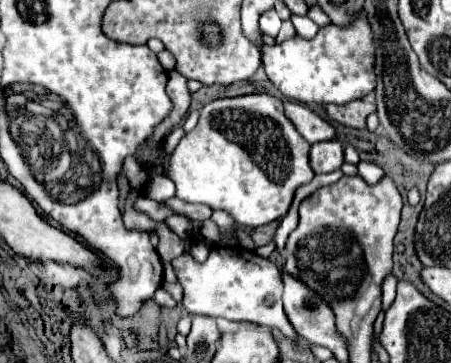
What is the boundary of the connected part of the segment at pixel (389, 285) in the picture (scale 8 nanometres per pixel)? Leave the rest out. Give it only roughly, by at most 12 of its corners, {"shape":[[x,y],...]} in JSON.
{"shape":[[388,275],[382,285],[382,311],[386,313],[396,297],[396,277]]}

